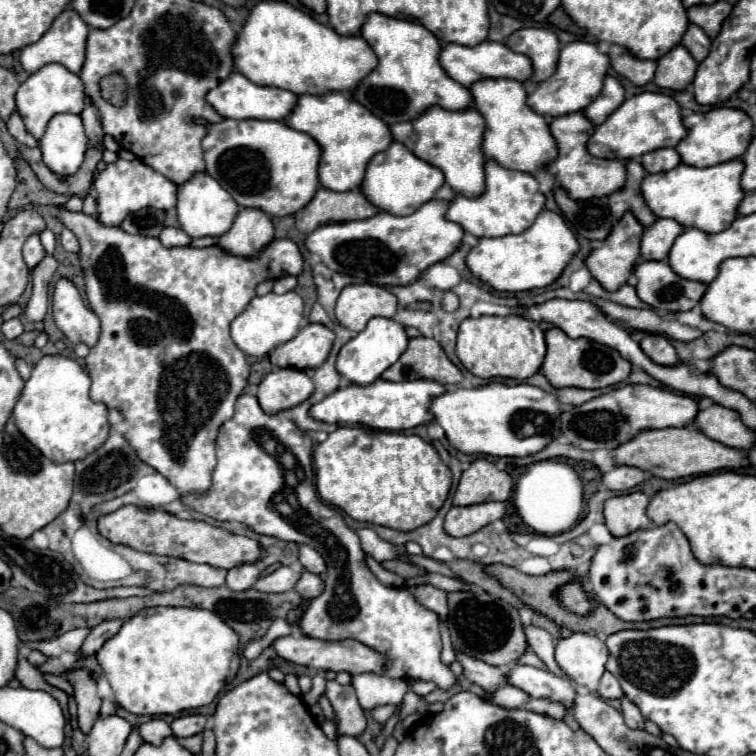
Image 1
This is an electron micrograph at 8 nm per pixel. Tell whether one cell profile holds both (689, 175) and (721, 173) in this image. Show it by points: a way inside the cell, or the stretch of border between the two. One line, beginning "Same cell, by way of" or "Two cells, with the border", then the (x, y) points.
Same cell, by way of (711, 171)

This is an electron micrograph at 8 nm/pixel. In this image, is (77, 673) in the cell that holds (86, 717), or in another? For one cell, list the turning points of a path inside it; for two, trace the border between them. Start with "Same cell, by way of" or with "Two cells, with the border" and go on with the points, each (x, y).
Same cell, by way of (80, 695)

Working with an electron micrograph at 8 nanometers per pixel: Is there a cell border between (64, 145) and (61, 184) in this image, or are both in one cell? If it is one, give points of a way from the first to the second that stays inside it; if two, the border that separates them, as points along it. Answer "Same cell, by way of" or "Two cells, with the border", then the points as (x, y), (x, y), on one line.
Two cells, with the border (39, 147), (44, 164), (54, 174), (58, 174), (58, 176), (71, 176), (80, 169), (89, 145)

